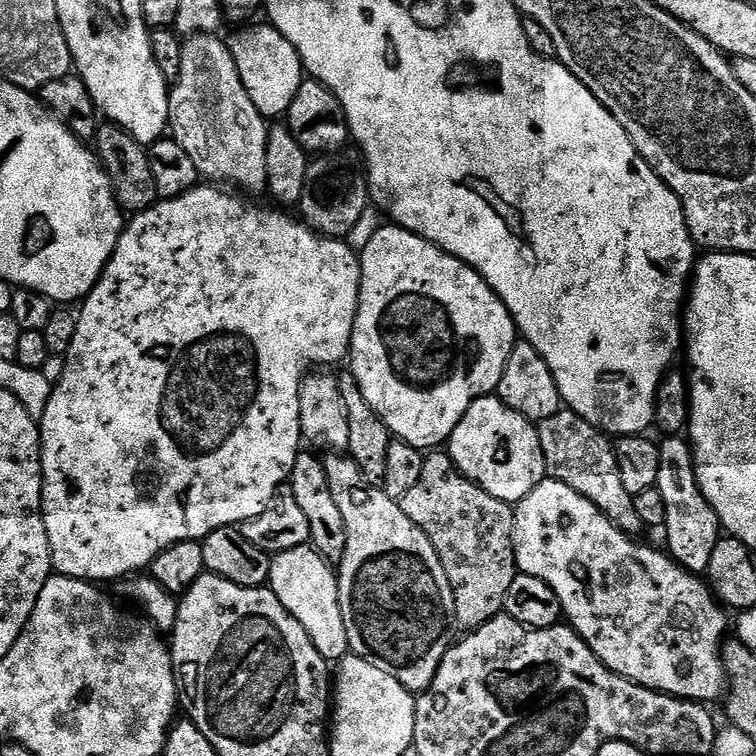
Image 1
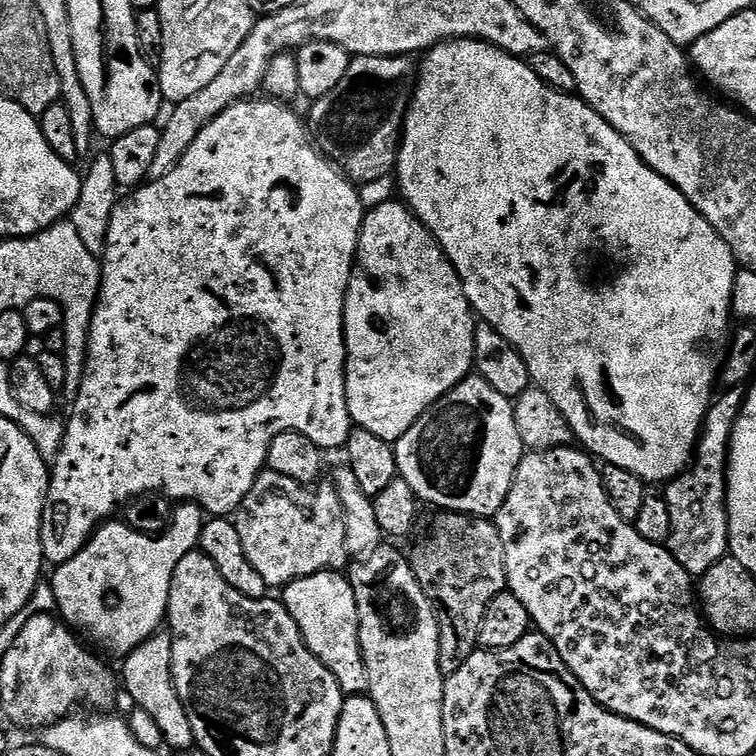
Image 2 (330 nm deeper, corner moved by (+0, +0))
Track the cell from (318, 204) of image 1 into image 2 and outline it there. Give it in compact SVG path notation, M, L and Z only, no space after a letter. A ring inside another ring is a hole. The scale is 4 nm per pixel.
M357 56L342 82L311 105L306 127L316 147L353 184L393 175L417 79L418 64L412 56Z

